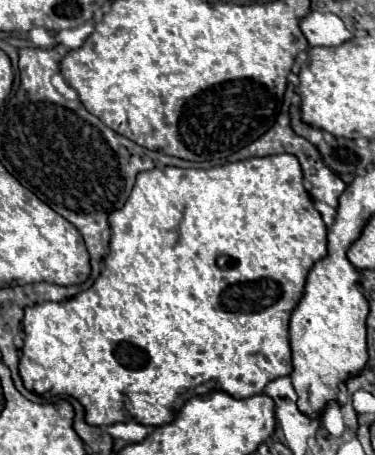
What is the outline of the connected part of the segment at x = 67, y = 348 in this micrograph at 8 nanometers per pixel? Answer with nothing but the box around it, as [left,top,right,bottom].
[20,154,328,426]

